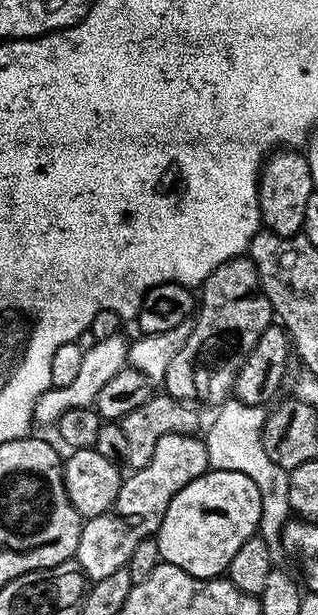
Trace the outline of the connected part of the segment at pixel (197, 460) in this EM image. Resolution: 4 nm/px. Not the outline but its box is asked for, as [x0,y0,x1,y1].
[76,434,209,582]

